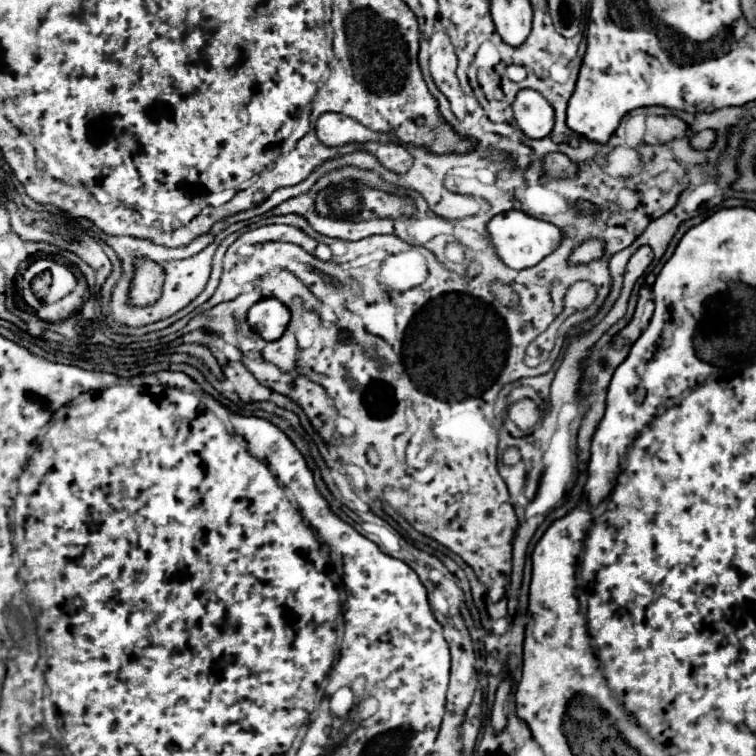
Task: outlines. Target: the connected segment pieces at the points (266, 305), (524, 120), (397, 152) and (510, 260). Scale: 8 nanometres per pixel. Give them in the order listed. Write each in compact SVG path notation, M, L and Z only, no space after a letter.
M261 299L249 309L249 325L265 339L275 341L291 321L291 311L279 299Z
M521 89L513 101L513 111L517 125L527 137L541 139L551 133L555 115L553 107L541 93L533 89Z
M357 143L357 147L373 153L379 163L395 173L405 173L413 165L413 155L399 143Z
M517 209L495 215L489 221L487 229L489 229L491 241L493 241L495 249L497 249L497 255L511 269L527 269L527 267L537 265L541 259L551 255L561 245L561 239L563 239L561 229L555 227L553 223L531 217L531 215L527 215L523 211L517 211Z

